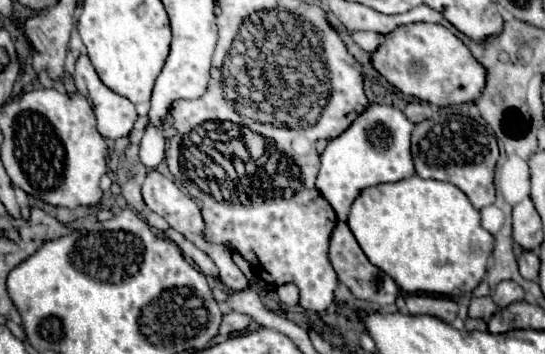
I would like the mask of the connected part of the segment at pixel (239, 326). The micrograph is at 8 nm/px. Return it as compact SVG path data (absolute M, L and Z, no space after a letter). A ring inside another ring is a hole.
M229 312L229 314L223 316L219 334L221 334L221 336L229 336L229 334L233 334L233 332L243 332L251 322L253 322L253 320L251 320L251 316L247 316L247 314Z

